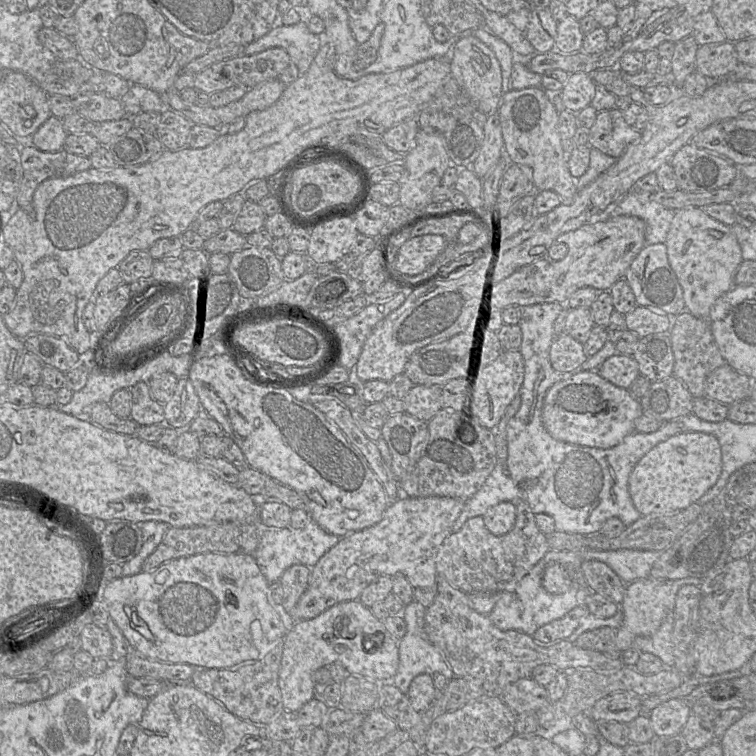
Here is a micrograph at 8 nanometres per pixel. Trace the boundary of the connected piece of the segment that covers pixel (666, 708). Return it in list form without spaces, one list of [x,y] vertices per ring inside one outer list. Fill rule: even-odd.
[[[671,699],[655,707],[648,717],[657,737],[680,734],[691,715],[690,703],[685,699]]]

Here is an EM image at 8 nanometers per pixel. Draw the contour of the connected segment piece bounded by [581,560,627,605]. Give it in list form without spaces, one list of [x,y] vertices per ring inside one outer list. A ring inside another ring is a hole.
[[[587,560],[581,565],[583,577],[591,590],[597,592],[617,604],[621,604],[627,584],[604,562]]]

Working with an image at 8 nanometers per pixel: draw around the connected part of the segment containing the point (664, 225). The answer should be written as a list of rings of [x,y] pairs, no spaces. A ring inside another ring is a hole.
[[[632,190],[609,205],[602,213],[592,216],[589,223],[622,215],[637,216],[646,223],[646,245],[653,245],[665,243],[676,211],[651,200],[648,193]]]

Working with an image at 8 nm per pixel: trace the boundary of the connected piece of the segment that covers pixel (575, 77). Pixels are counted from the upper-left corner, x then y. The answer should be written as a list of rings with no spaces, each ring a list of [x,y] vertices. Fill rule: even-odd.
[[[570,74],[566,85],[561,91],[562,102],[570,112],[578,113],[591,104],[594,98],[596,84],[590,74]]]

